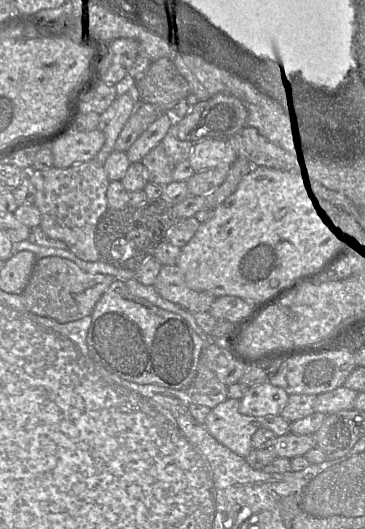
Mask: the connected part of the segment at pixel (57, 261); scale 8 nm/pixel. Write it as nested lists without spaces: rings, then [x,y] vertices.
[[[48,256],[36,261],[29,282],[21,295],[28,312],[67,323],[90,315],[114,280],[112,275],[89,273],[67,258]]]

